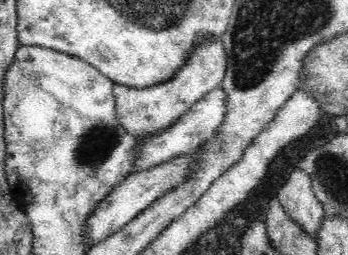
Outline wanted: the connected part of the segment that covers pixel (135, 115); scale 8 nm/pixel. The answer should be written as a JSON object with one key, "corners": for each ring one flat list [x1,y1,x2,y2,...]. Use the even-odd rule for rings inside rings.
{"corners":[[201,41,170,81,159,82,145,89,114,83,112,91,115,95,116,117,135,138,162,131,195,102,219,87,226,70,227,53,222,41]]}

